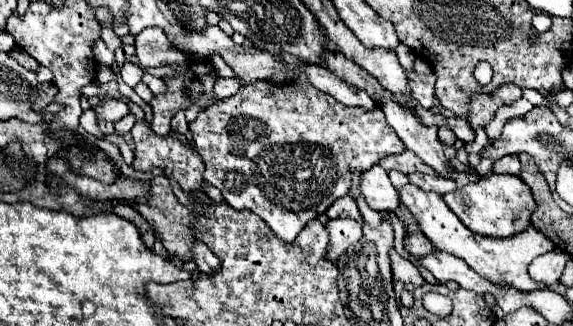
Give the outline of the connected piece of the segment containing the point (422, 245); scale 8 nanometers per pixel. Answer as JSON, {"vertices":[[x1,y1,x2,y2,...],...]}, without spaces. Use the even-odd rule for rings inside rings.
{"vertices":[[401,204,399,206,399,210,395,210,395,214,401,218,401,222,405,222,405,226,407,226,407,236,405,236,405,250,413,256,413,258,423,258,423,256,427,256,427,254,431,254,435,248,433,248,433,244,425,238,425,234,419,230,419,226,417,226,417,220,415,220,415,216]]}

